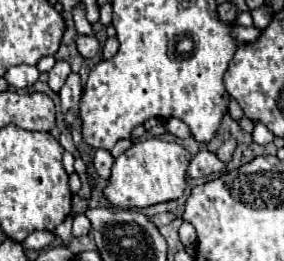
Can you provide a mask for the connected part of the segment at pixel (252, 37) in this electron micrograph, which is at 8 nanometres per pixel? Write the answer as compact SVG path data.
M236 25L234 31L232 31L236 41L240 41L240 43L252 43L252 41L256 41L256 37L260 37L260 33L262 33L262 29L242 27L242 25Z

